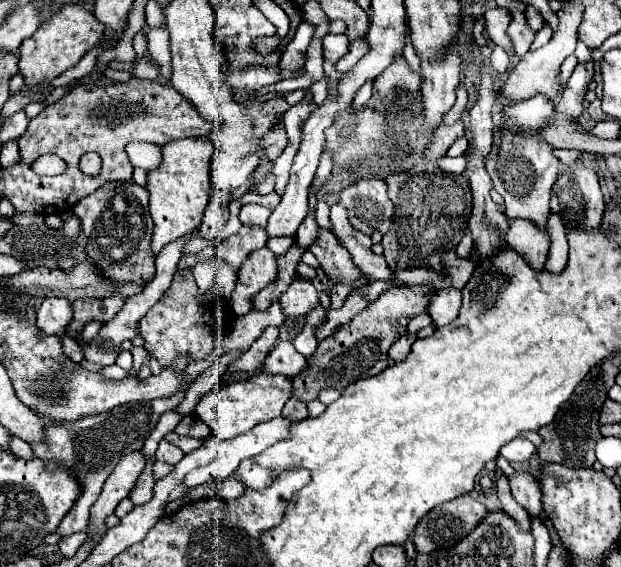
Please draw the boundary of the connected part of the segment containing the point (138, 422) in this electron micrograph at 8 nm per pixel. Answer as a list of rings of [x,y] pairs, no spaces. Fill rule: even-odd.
[[[179,390],[173,398],[163,398],[163,400],[141,400],[141,402],[129,402],[123,406],[117,406],[109,412],[97,414],[97,416],[85,416],[75,422],[65,422],[65,424],[51,424],[47,428],[47,442],[33,446],[35,454],[45,462],[47,470],[55,470],[55,464],[61,464],[61,468],[69,470],[77,482],[81,482],[81,498],[77,498],[77,504],[65,518],[61,520],[57,534],[61,538],[71,536],[75,532],[87,530],[87,520],[89,520],[89,508],[101,494],[101,486],[105,484],[105,478],[113,472],[113,466],[129,454],[129,450],[139,450],[143,442],[147,440],[149,432],[157,426],[159,418],[163,412],[175,408],[185,396],[185,390]]]

